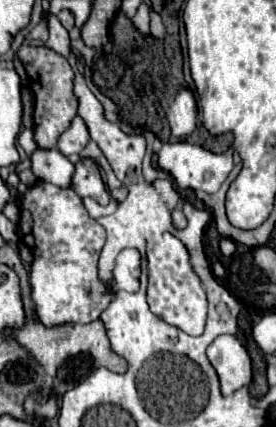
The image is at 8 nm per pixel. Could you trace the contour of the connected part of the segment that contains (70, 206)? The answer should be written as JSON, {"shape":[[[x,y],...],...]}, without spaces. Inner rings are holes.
{"shape":[[[39,180],[23,192],[19,236],[33,252],[31,298],[39,322],[51,328],[97,320],[109,300],[97,276],[97,260],[105,242],[105,230],[87,216],[81,198],[71,188],[63,190]]]}

